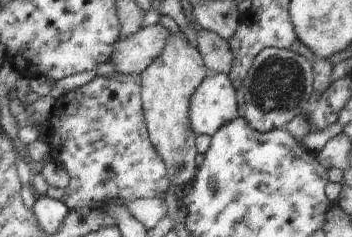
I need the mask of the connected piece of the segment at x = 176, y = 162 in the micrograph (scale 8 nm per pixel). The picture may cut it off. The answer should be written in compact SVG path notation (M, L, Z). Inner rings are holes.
M170 33L161 55L140 73L139 79L140 96L151 143L166 165L168 180L177 187L179 193L190 186L198 170L195 162L198 154L195 147L197 135L189 123L189 106L191 96L207 77L207 67L201 54L195 46L188 44L189 34L183 34L179 38L176 37L178 34Z

